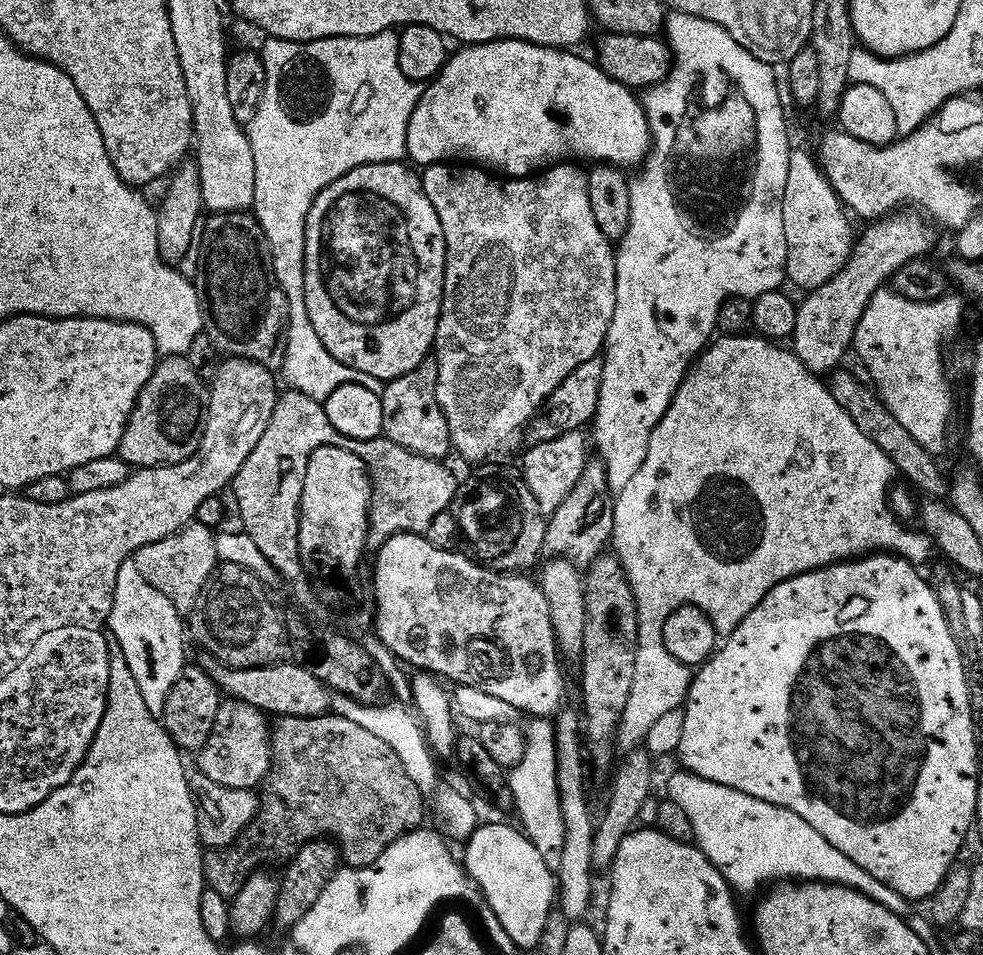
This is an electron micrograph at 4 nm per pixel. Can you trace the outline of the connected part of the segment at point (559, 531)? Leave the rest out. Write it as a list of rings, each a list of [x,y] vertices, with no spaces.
[[[599,458],[589,459],[582,478],[578,478],[578,486],[570,490],[570,498],[566,498],[566,502],[562,502],[562,506],[558,506],[556,513],[548,520],[544,539],[547,555],[566,559],[577,566],[591,566],[599,556],[605,555],[611,545],[615,509],[606,466]]]

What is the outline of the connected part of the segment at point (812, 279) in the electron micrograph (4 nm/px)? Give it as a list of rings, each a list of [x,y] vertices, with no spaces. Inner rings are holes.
[[[793,151],[790,158],[790,174],[786,178],[784,199],[786,222],[787,270],[785,275],[804,292],[821,288],[846,266],[852,256],[854,235],[849,213],[824,177],[817,157],[808,152]]]

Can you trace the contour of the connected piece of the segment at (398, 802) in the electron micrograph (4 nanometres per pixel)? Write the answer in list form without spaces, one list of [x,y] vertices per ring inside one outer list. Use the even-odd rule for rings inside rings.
[[[335,714],[310,718],[285,716],[275,721],[272,728],[272,769],[268,771],[259,798],[260,813],[244,835],[230,847],[212,850],[205,855],[204,878],[211,891],[234,897],[255,872],[272,866],[268,864],[290,862],[306,845],[325,838],[338,845],[347,867],[365,868],[378,862],[394,842],[425,823],[426,797],[407,774],[398,754],[362,726]]]

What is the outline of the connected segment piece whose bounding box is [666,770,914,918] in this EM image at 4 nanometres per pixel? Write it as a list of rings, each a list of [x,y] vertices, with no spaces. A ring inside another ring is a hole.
[[[680,770],[677,776],[669,778],[666,796],[686,810],[686,818],[690,818],[694,826],[695,847],[737,893],[756,892],[763,884],[772,886],[777,881],[838,884],[866,894],[894,914],[911,917],[913,901],[902,898],[898,890],[890,890],[890,886],[866,874],[858,862],[850,862],[842,850],[834,850],[810,822],[790,810],[750,798],[750,794],[742,794],[742,790],[693,776],[687,770]]]

